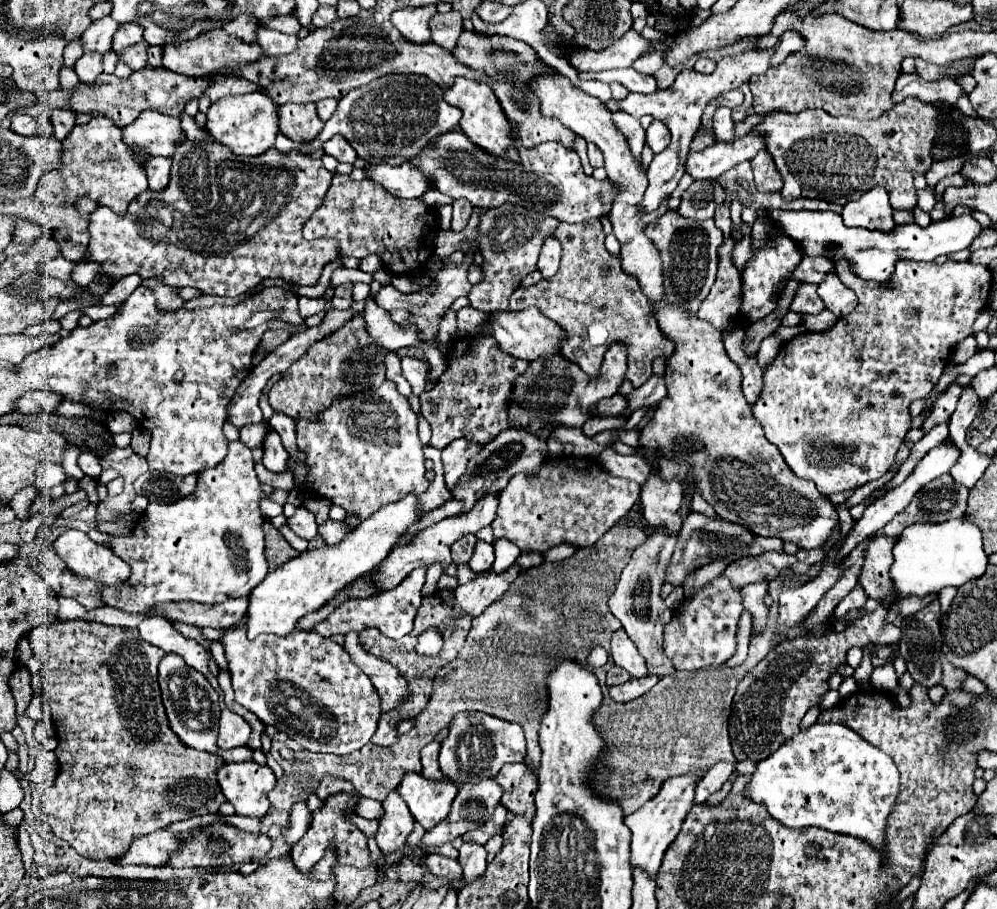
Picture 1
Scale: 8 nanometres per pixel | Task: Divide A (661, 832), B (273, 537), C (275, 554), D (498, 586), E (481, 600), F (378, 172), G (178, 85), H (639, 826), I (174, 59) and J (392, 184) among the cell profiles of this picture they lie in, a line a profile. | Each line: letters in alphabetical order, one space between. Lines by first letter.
A H
B C
D E
F J
G
I

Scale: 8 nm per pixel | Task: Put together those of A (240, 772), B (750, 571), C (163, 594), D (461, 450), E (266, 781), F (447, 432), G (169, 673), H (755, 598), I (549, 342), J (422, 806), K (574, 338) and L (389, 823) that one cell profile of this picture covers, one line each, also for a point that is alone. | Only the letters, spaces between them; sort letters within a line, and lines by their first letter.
A E
B
C
D
F
G
H
I
J
K
L

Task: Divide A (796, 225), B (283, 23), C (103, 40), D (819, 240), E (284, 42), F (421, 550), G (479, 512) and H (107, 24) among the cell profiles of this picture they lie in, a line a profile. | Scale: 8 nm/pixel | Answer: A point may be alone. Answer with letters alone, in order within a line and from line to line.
A D
B
C H
E
F G

